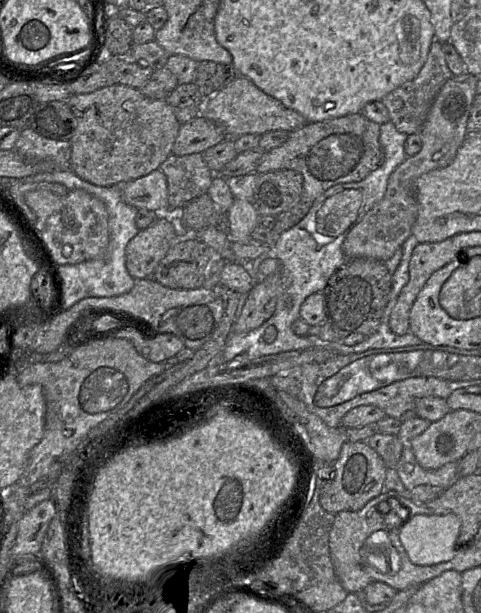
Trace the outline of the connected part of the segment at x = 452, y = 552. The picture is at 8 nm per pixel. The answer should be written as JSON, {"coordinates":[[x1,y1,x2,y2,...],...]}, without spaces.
{"coordinates":[[455,514,416,515,404,523,399,522,399,538,412,564,432,566,450,561,456,555,461,520]]}

